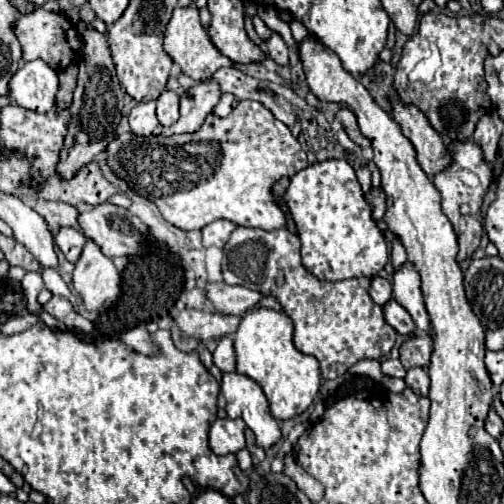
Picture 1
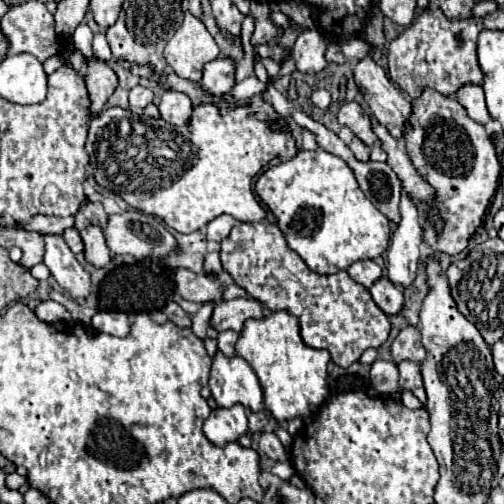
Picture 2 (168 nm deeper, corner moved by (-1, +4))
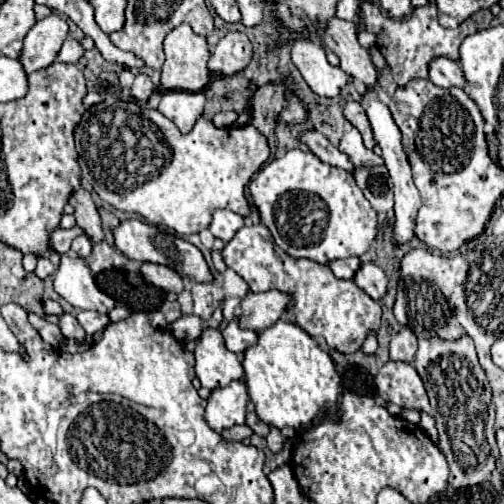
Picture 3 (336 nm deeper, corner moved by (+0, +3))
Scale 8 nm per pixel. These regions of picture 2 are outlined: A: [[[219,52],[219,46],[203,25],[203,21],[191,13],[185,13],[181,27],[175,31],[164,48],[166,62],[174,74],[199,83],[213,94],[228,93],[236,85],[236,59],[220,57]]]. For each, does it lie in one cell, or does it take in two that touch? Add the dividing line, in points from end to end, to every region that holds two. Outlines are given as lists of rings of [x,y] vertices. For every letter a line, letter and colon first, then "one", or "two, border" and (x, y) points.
A: two, border (219, 57), (211, 59), (204, 65), (199, 82)

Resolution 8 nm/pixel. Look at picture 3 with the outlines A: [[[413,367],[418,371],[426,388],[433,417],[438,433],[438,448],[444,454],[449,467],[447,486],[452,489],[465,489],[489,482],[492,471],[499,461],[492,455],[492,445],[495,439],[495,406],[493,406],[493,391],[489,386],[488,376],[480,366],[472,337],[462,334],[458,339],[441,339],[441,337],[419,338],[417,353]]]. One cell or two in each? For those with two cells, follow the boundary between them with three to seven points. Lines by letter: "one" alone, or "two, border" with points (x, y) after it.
A: one

